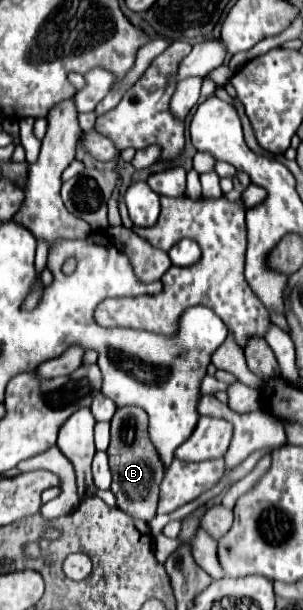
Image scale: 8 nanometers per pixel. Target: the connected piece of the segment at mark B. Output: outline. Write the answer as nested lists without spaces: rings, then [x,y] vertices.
[[[137,406],[119,408],[111,420],[111,444],[109,444],[109,464],[113,472],[111,492],[117,498],[117,508],[125,514],[149,522],[155,518],[159,484],[163,480],[165,468],[159,460],[155,446],[147,436],[147,414]]]

